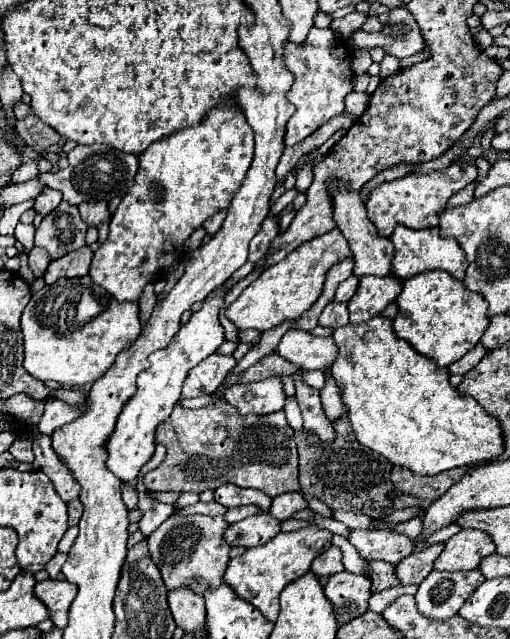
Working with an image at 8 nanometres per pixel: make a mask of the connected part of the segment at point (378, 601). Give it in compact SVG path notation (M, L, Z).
M396 586L396 588L390 588L390 590L386 590L386 592L382 592L382 594L374 594L372 598L370 598L370 610L372 612L378 612L378 614L382 614L384 612L384 608L392 602L392 600L396 600L398 596L402 596L402 594L414 594L418 588L416 586Z

